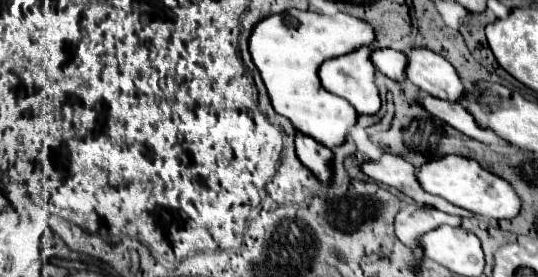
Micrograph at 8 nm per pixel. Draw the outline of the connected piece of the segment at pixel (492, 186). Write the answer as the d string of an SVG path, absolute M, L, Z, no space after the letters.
M452 154L452 156L430 160L424 166L420 166L420 170L416 170L416 178L420 180L420 186L424 186L424 192L440 196L450 204L460 206L476 216L504 220L504 218L514 218L520 212L520 198L516 196L514 188L506 180L480 168L476 160L464 156Z

